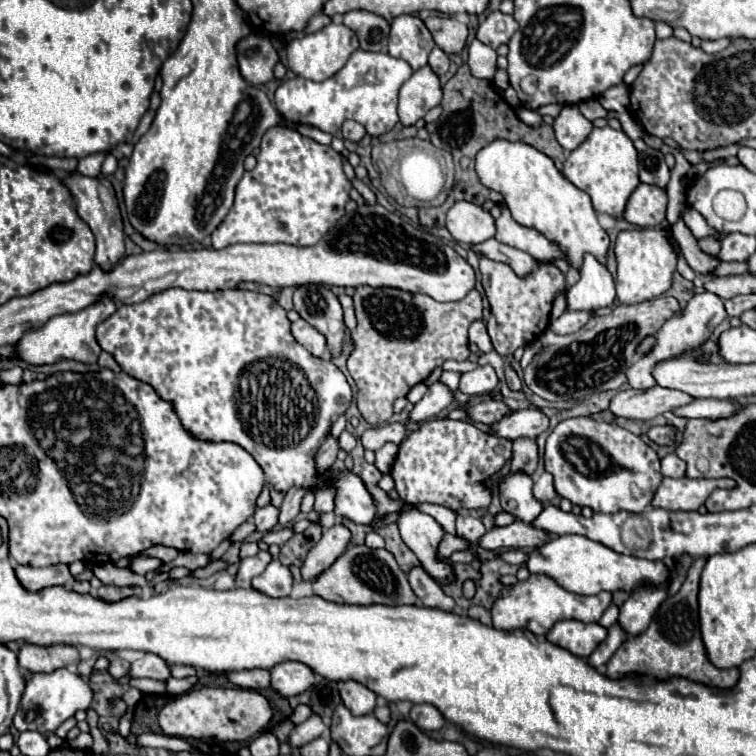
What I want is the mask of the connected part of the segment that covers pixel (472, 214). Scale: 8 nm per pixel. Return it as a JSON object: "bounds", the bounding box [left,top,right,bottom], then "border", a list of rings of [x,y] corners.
{"bounds":[445,201,495,245],"border":[[[457,201],[449,209],[445,227],[455,241],[467,245],[483,243],[495,235],[495,219],[491,217],[491,213],[469,201]]]}

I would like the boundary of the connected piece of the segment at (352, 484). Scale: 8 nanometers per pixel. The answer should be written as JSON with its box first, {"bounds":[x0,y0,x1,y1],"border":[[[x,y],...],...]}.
{"bounds":[335,473,375,525],"border":[[[335,473],[335,487],[337,487],[337,497],[335,497],[337,515],[347,517],[353,523],[361,523],[361,525],[373,521],[375,517],[373,499],[359,477],[351,473],[341,477]]]}

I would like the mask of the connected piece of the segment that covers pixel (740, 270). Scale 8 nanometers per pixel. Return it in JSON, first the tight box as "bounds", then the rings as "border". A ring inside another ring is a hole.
{"bounds":[717,261,749,277],"border":[[[733,261],[733,263],[721,263],[721,265],[717,267],[717,275],[719,275],[719,277],[721,277],[721,275],[745,275],[745,273],[749,273],[747,263],[737,263],[737,261]]]}

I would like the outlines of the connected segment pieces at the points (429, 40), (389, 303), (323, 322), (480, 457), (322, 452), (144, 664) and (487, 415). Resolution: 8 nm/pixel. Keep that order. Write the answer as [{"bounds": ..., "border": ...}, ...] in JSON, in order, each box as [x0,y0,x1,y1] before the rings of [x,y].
[{"bounds":[389,15,435,71],"border":[[[399,15],[391,23],[389,53],[411,65],[413,71],[427,65],[427,55],[435,47],[435,41],[417,15]]]},{"bounds":[347,287,483,427],"border":[[[357,287],[355,295],[355,315],[357,327],[351,331],[353,351],[347,359],[347,369],[357,385],[357,407],[367,423],[379,427],[393,415],[395,399],[409,393],[409,389],[427,379],[427,375],[437,367],[443,365],[447,359],[465,361],[469,357],[469,343],[467,343],[467,329],[469,323],[481,319],[483,301],[479,291],[469,291],[467,297],[453,303],[439,303],[433,301],[429,295],[413,295],[401,289],[373,289],[373,287]]]},{"bounds":[293,285,345,357],"border":[[[303,285],[295,289],[293,303],[295,311],[327,337],[327,347],[331,355],[337,357],[345,335],[343,311],[337,295],[325,285]]]},{"bounds":[389,417,511,511],"border":[[[447,417],[423,423],[417,431],[405,437],[405,441],[399,445],[397,459],[389,471],[389,475],[395,481],[395,491],[405,503],[419,505],[419,503],[437,503],[451,511],[459,509],[485,509],[491,503],[491,487],[487,481],[503,469],[503,465],[511,459],[511,441],[495,437],[493,433],[487,433],[479,429],[471,421],[453,421]]]},{"bounds":[315,437,339,475],"border":[[[327,437],[327,441],[319,447],[317,455],[315,455],[315,469],[317,469],[317,475],[323,475],[335,461],[335,455],[337,455],[339,447],[337,447],[337,441],[333,437]]]},{"bounds":[119,650,171,683],"border":[[[122,650],[119,651],[119,656],[130,663],[129,675],[119,679],[121,683],[127,683],[131,680],[131,677],[149,677],[149,679],[165,683],[171,677],[169,663],[161,657],[157,657],[155,653]]]},{"bounds":[469,401,513,427],"border":[[[485,401],[473,405],[469,411],[471,411],[471,419],[485,427],[499,423],[501,419],[505,419],[513,413],[513,409],[507,403],[485,403]]]}]

